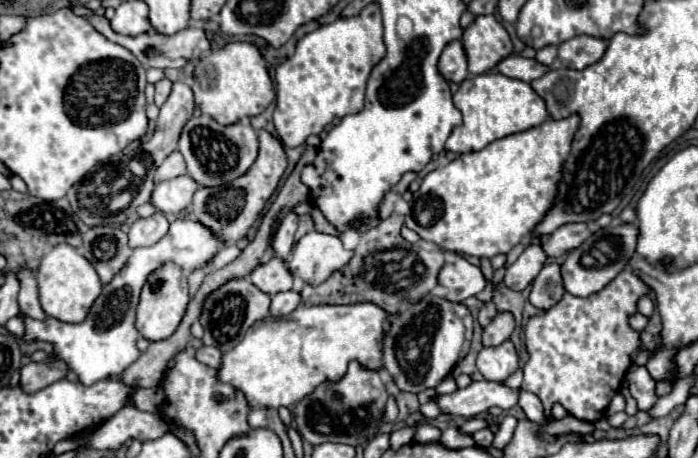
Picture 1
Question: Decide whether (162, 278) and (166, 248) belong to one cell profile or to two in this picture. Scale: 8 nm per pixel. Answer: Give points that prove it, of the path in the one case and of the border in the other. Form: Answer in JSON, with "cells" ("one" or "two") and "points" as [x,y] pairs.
{"cells":"two","points":[[140,337],[136,328],[136,310],[142,288],[146,285],[149,275],[168,262],[175,262],[175,265],[178,265],[186,274]]}

